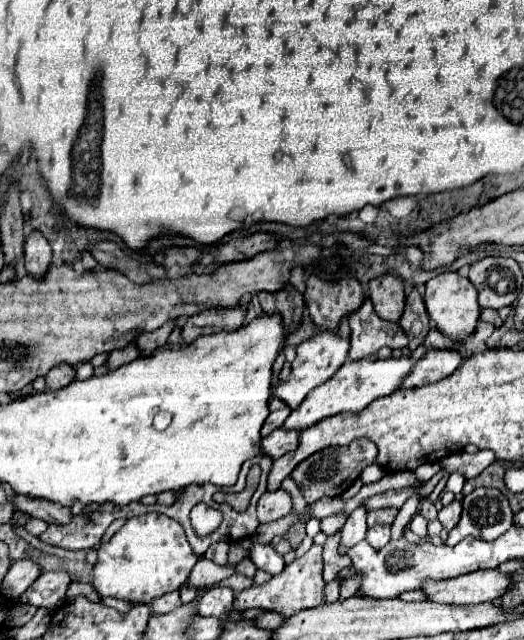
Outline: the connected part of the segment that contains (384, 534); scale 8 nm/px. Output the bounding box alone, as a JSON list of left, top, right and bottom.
[365,526,389,550]

